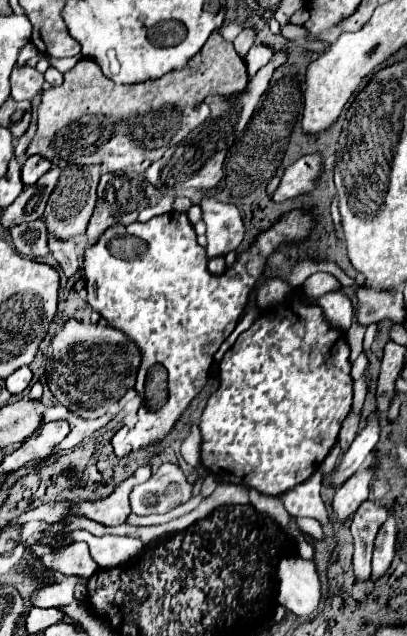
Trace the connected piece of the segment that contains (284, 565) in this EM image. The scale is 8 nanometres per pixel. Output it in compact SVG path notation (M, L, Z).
M284 557L278 563L278 603L302 619L312 617L322 603L322 581L312 561Z

